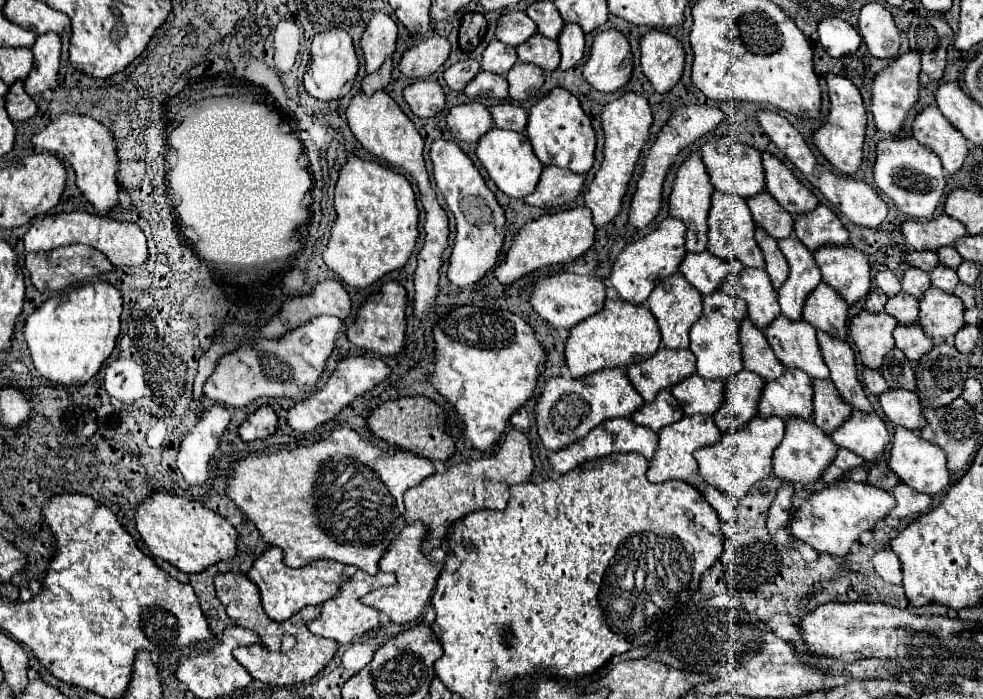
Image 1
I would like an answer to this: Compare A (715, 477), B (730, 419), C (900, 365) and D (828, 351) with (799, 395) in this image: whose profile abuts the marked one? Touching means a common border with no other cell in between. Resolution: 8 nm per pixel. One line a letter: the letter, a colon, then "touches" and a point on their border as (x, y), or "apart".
A: touches (770, 417)
B: touches (760, 398)
C: apart
D: apart

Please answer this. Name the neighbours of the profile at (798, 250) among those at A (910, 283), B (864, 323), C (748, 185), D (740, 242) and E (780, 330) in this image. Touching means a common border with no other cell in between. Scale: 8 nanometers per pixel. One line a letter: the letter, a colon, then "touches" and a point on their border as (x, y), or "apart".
A: apart
B: apart
C: apart
D: apart
E: touches (790, 319)

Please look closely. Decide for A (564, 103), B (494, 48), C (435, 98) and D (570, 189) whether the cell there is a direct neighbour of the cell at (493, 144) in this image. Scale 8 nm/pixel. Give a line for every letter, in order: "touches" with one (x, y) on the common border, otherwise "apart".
A: touches (532, 149)
B: apart
C: apart
D: touches (537, 185)

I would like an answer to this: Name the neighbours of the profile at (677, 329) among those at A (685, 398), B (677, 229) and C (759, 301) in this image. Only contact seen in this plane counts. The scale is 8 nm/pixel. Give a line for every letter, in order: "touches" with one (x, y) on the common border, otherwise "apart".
A: apart
B: touches (657, 283)
C: apart

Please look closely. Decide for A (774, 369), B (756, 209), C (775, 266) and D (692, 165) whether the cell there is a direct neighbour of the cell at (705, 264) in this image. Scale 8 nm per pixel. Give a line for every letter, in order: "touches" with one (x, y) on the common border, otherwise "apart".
A: apart
B: apart
C: apart
D: touches (697, 253)

